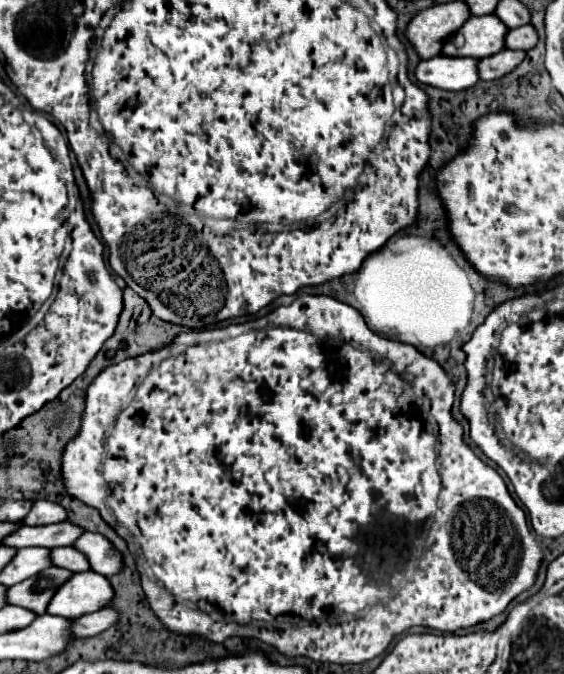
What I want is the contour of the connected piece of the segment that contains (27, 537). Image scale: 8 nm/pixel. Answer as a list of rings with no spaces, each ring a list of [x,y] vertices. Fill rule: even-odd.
[[[57,522],[55,526],[23,526],[19,530],[15,530],[13,534],[9,534],[3,544],[5,546],[15,546],[15,548],[25,548],[25,546],[43,546],[43,548],[57,548],[57,546],[71,546],[75,542],[75,538],[79,538],[79,534],[83,534],[85,530],[79,530],[79,526],[69,526],[71,522]]]

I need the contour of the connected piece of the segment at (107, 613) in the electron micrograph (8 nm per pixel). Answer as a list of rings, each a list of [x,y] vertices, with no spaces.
[[[107,606],[99,612],[77,618],[71,630],[73,630],[75,638],[87,638],[87,636],[97,636],[111,626],[115,626],[115,610],[111,610],[111,606]]]

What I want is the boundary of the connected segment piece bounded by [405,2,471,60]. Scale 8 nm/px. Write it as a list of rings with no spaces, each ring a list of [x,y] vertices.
[[[467,2],[435,4],[421,10],[407,26],[405,36],[411,40],[423,60],[441,54],[443,44],[471,18]]]

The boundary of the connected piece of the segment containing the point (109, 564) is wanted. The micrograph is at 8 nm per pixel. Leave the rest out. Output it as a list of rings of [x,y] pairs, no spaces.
[[[85,532],[73,546],[77,550],[81,550],[83,554],[87,554],[91,570],[95,570],[99,574],[113,576],[113,574],[117,574],[117,570],[123,570],[121,552],[117,552],[115,546],[111,542],[107,542],[107,538],[103,538],[101,534]]]

